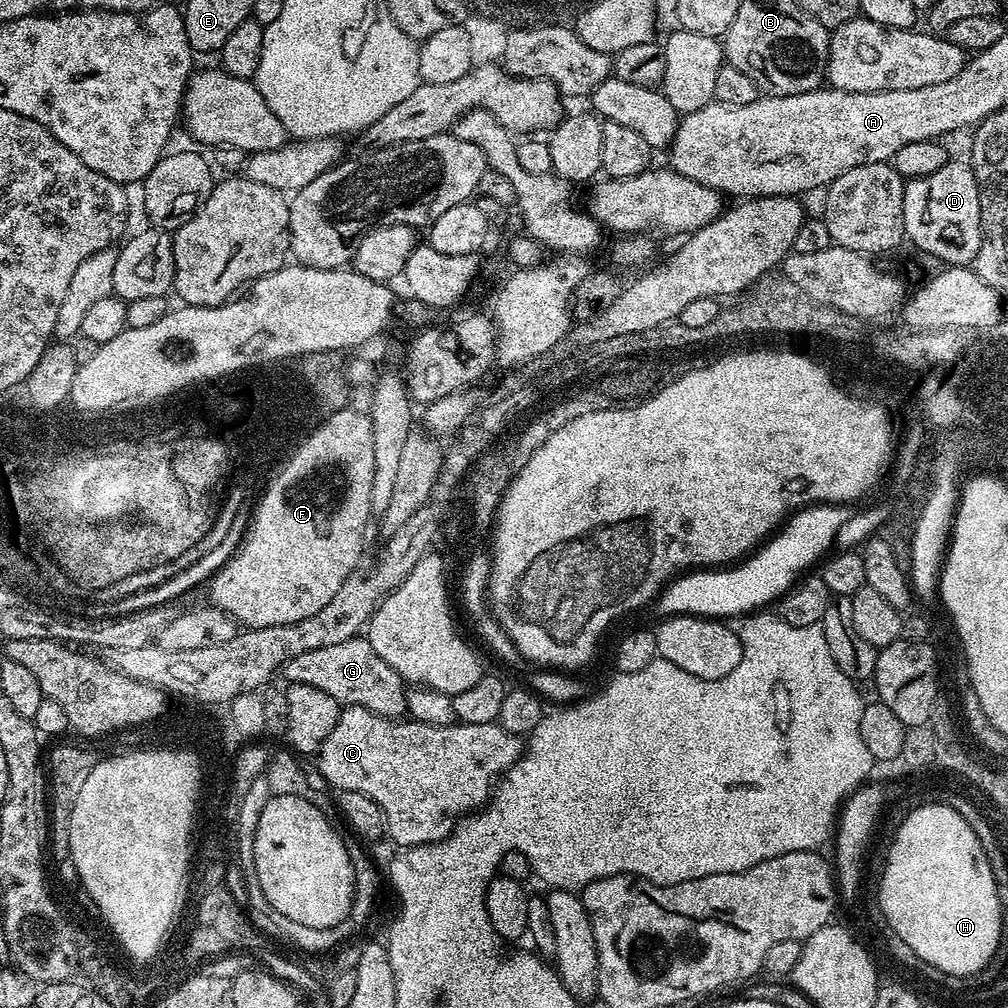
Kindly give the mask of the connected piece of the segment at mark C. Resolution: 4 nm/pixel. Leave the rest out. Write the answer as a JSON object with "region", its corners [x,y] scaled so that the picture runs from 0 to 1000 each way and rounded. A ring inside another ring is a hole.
{"region":[[[341,700],[337,703],[335,716],[331,716],[331,724],[327,724],[327,728],[323,728],[323,734],[319,736],[319,740],[313,754],[314,753],[313,758],[317,761],[318,768],[321,769],[322,776],[320,775],[320,777],[326,783],[333,782],[332,785],[334,787],[358,786],[359,788],[363,788],[363,792],[375,796],[375,800],[381,809],[381,820],[383,822],[384,832],[386,834],[389,832],[391,836],[397,837],[393,839],[403,842],[410,841],[411,839],[419,839],[420,837],[434,837],[436,833],[442,832],[448,826],[453,813],[479,802],[484,797],[494,772],[499,770],[505,762],[511,760],[513,754],[520,749],[521,741],[521,735],[517,731],[506,728],[502,723],[496,721],[495,717],[458,718],[453,716],[443,718],[442,720],[423,720],[419,716],[408,712],[376,710],[359,700]]]}

